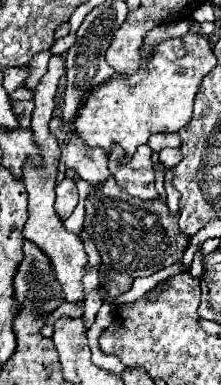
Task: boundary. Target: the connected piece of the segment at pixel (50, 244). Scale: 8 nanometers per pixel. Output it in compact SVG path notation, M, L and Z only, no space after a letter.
M53 55L49 59L46 73L41 77L39 84L34 91L33 101L35 109L32 114L31 128L35 145L41 151L41 165L33 165L29 159L23 165L23 181L29 193L29 219L23 227L23 237L31 239L39 249L47 253L47 257L53 263L55 275L63 285L63 293L67 301L83 301L83 289L81 289L81 279L85 275L85 263L87 263L87 253L83 249L83 241L73 235L71 231L65 229L63 219L57 215L53 201L55 201L55 177L57 177L57 163L61 157L61 149L54 135L51 135L49 122L53 117L55 107L55 96L57 93L59 79L65 75L65 55Z

